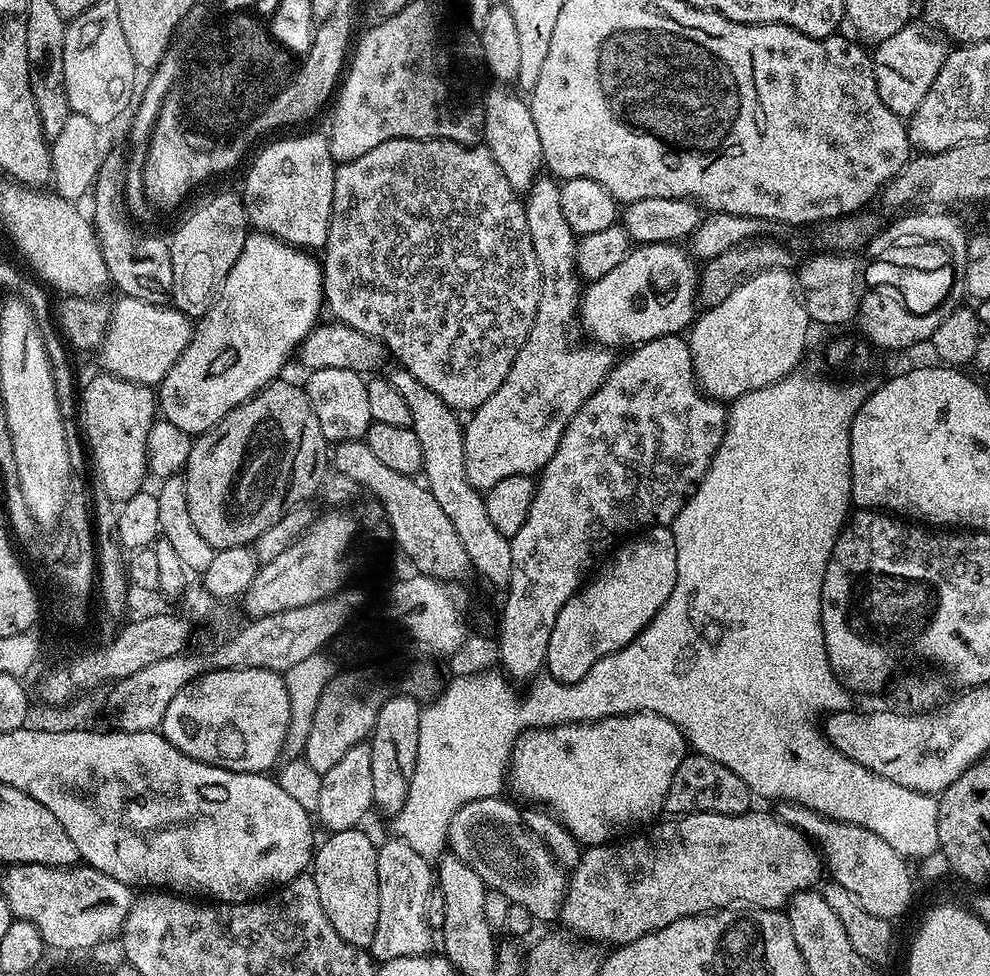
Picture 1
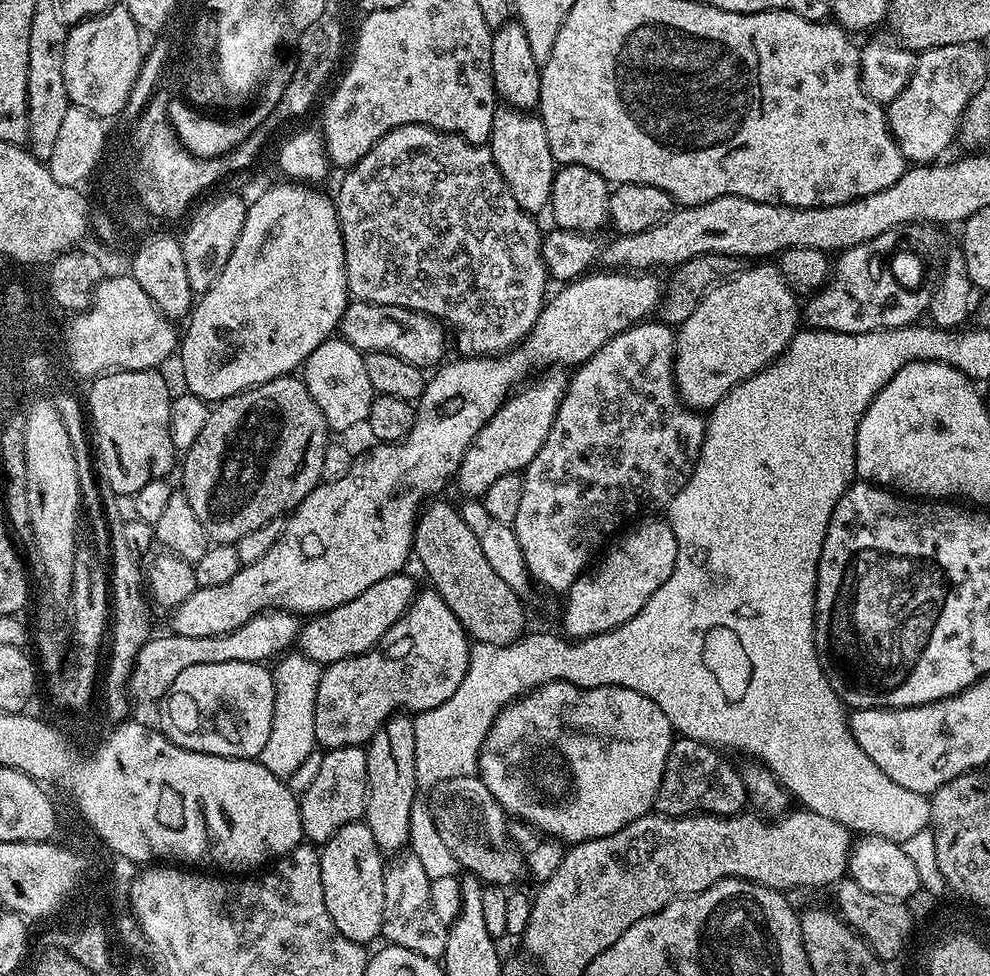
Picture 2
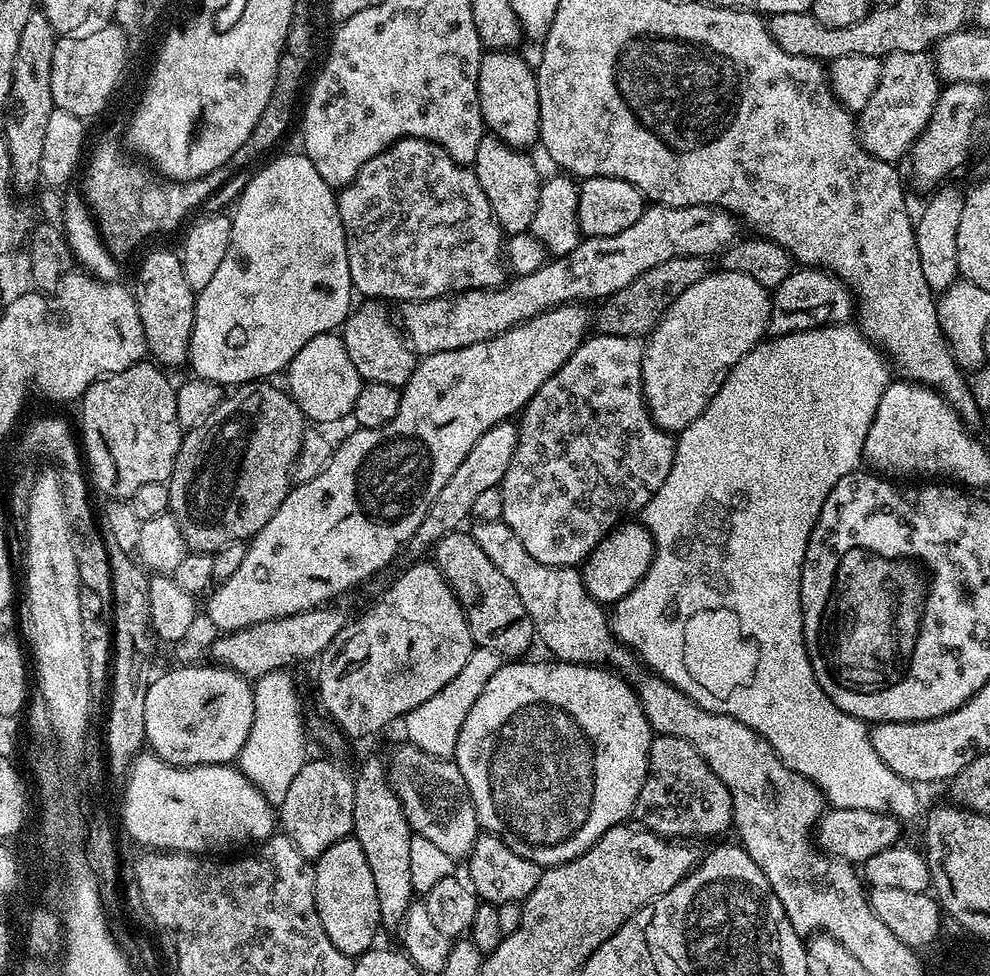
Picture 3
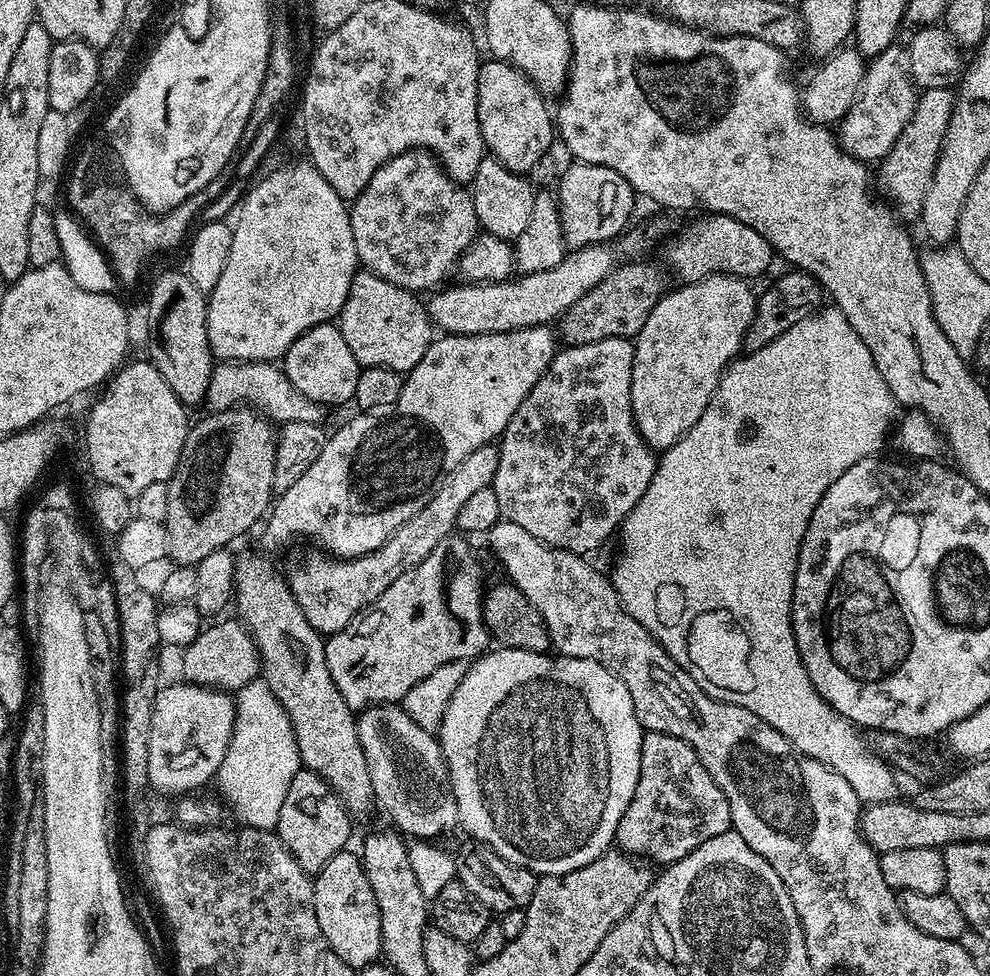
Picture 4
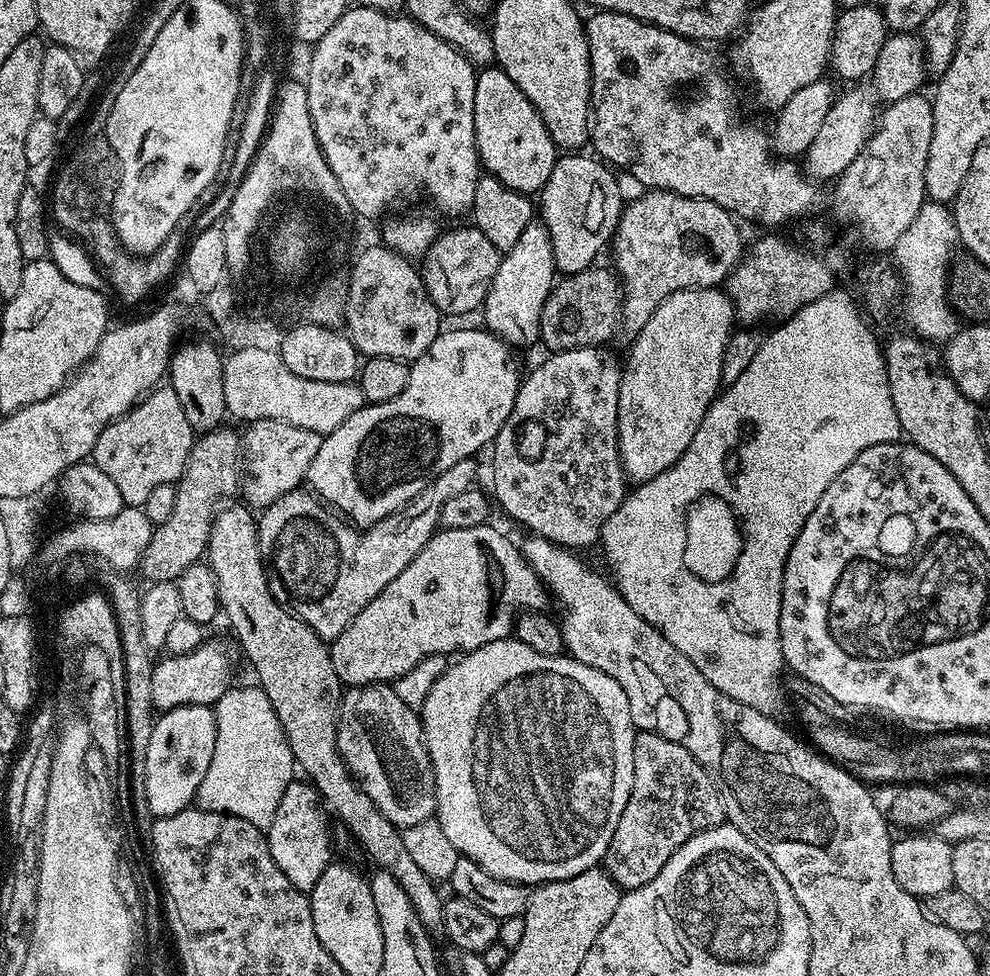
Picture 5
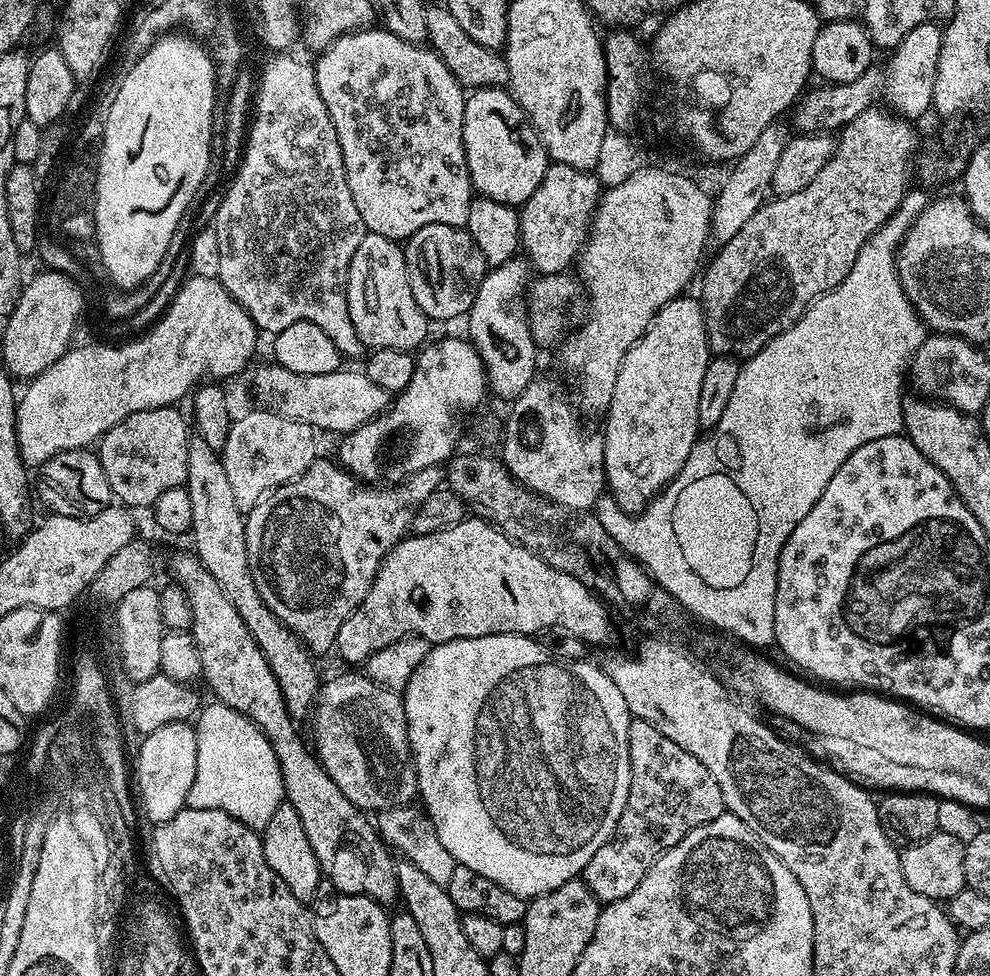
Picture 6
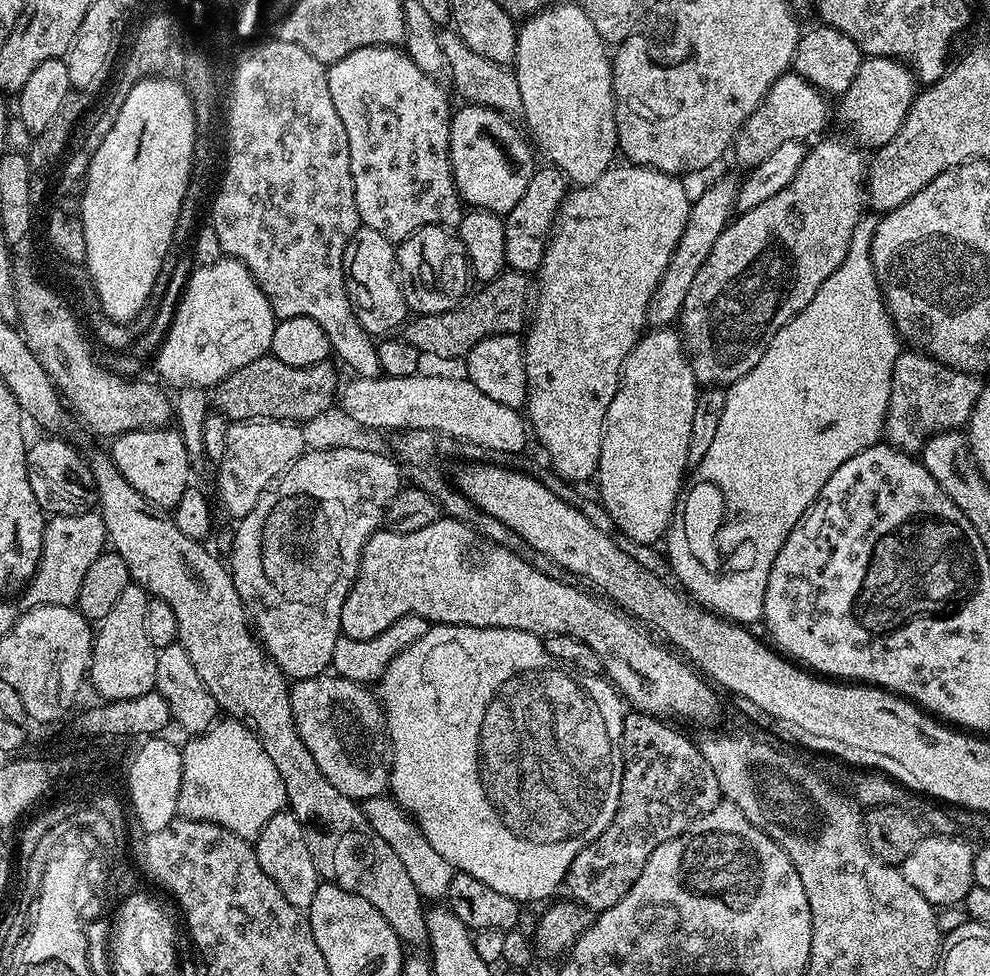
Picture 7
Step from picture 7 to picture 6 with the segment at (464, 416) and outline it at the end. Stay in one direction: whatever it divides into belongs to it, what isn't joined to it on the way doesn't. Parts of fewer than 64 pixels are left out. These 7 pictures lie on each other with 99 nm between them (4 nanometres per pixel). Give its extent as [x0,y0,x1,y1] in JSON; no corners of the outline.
[252,364,390,434]

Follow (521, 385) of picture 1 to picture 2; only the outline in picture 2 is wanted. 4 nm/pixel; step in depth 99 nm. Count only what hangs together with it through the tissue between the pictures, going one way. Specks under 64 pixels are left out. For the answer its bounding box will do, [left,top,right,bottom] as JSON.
[454,366,569,498]

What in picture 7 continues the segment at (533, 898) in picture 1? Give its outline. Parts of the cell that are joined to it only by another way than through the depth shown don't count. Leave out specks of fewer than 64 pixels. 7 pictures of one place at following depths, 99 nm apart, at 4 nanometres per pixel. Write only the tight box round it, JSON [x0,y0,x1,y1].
[290,674,390,802]

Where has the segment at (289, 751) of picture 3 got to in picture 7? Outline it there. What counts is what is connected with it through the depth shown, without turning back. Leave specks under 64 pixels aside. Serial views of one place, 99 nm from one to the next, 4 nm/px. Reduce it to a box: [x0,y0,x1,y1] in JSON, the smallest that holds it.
[178,719,287,842]

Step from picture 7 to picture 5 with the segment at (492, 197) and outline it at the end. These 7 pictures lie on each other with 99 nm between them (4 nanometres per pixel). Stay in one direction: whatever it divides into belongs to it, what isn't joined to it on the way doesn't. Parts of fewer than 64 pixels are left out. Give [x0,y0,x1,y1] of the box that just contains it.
[474,66,558,193]

